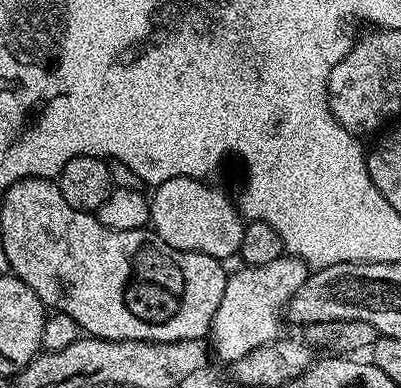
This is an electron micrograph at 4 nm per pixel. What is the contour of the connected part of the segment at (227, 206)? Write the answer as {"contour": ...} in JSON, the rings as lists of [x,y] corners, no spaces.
{"contour":[[[182,176],[169,178],[169,182],[158,185],[149,196],[150,227],[177,250],[209,254],[213,258],[226,261],[227,256],[234,257],[238,253],[245,220],[232,197],[230,200],[221,189],[207,183],[211,182]]]}

